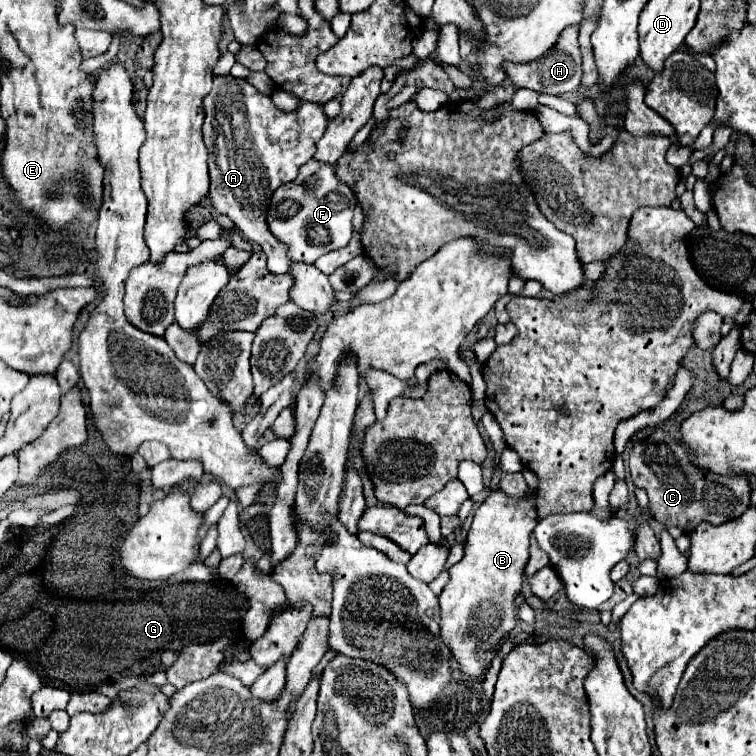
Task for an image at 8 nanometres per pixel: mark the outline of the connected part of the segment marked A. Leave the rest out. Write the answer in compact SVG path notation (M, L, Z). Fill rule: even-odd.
M231 74L227 76L215 76L213 78L213 88L205 96L205 124L203 124L203 140L207 150L209 150L209 176L211 176L211 186L209 186L209 198L211 206L219 212L225 214L233 220L237 230L243 234L245 240L255 242L261 246L261 250L267 256L267 268L273 274L287 274L291 258L287 256L287 250L283 244L279 244L265 222L267 216L267 206L271 200L271 194L281 186L297 178L299 166L305 164L309 158L315 154L315 144L317 140L325 134L329 124L329 118L323 112L321 104L313 104L307 100L299 100L299 106L293 112L279 110L271 96L265 96L253 88L245 78L233 78ZM225 104L241 104L241 118L235 112L235 118L231 116L231 108L235 106L225 106Z

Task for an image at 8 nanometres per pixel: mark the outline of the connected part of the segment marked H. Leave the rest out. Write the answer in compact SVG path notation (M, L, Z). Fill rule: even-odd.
M571 24L569 28L565 28L565 32L561 32L557 44L549 52L545 52L545 56L531 60L531 64L513 64L505 60L507 76L517 88L529 88L535 92L545 92L545 94L555 94L555 96L573 92L581 84L581 76L583 76L581 52L573 52L573 48L577 46L577 34L579 34L579 26Z

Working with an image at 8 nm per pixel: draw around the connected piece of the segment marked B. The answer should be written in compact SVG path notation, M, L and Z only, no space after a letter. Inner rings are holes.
M489 496L477 510L467 534L465 556L449 568L451 580L439 594L441 604L441 638L449 644L453 656L459 660L461 670L473 678L483 678L489 662L495 658L497 642L515 628L515 596L521 592L523 568L529 560L529 536L535 528L535 508L531 502L517 502L507 496Z

